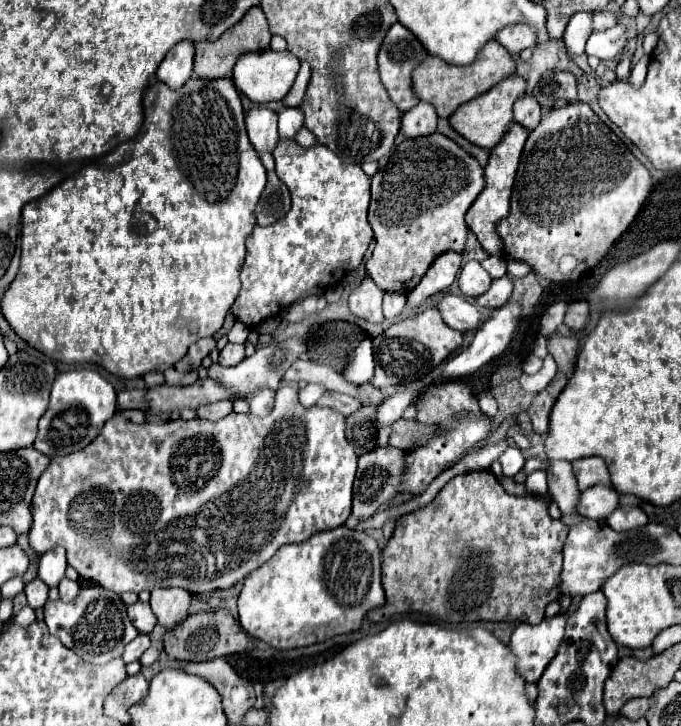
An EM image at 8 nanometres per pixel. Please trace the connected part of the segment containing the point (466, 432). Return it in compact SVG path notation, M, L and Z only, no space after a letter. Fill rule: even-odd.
M451 381L451 385L439 385L439 389L427 389L427 393L423 393L419 401L415 401L415 407L417 407L417 417L415 417L417 423L439 429L439 433L433 435L425 445L417 445L405 453L405 473L401 479L401 493L421 495L441 471L463 459L463 455L475 443L483 441L491 433L491 417L481 413L477 399L463 381ZM463 411L469 415L459 417Z

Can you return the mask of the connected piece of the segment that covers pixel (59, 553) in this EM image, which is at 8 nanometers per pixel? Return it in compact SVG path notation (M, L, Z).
M57 547L53 551L47 551L41 555L39 561L39 579L45 581L49 587L57 587L59 581L65 577L65 549Z

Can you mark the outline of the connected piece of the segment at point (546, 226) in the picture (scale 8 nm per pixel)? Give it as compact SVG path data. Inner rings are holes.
M567 103L561 109L553 109L541 117L541 123L527 137L515 175L509 215L497 225L505 259L525 261L541 277L551 281L575 281L609 253L611 245L643 207L651 189L653 179L649 171L635 159L621 139L609 131L587 103ZM565 257L575 261L575 267L567 273L561 269L561 261Z

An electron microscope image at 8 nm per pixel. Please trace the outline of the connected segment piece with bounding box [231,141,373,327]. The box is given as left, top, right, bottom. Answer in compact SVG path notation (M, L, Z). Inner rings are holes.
M279 141L273 151L275 171L279 179L287 185L291 193L289 213L273 225L259 227L255 225L253 233L247 237L247 257L241 269L241 291L231 307L231 313L237 321L247 327L257 327L265 319L277 315L281 309L295 303L305 293L313 293L317 287L329 287L337 283L343 273L351 273L363 261L363 255L373 239L371 225L367 221L369 207L369 177L359 165L343 163L331 149L315 145L311 149L299 147L295 141Z

